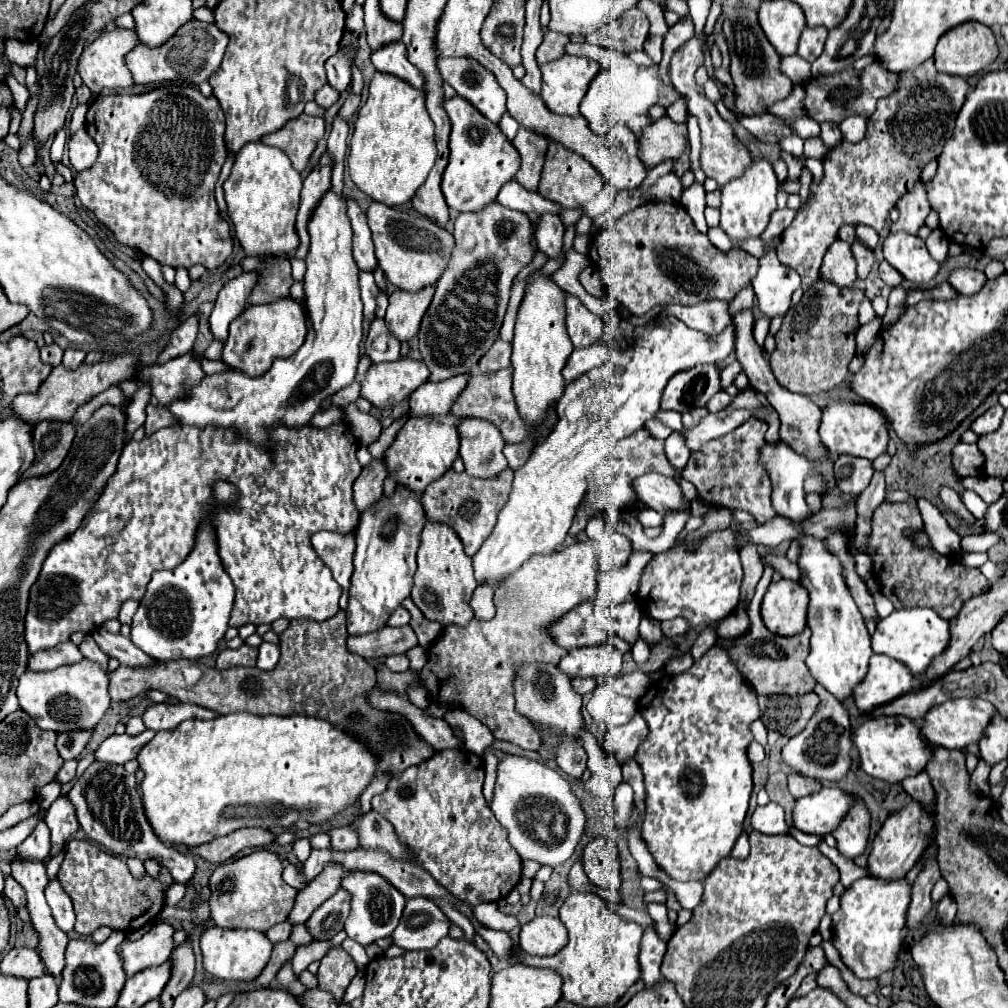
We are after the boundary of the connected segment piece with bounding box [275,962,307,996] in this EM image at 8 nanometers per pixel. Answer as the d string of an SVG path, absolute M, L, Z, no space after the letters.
M289 962L283 964L283 968L277 972L277 978L275 978L275 980L279 982L281 988L285 988L287 992L291 992L293 996L301 996L307 990L307 988L299 982L299 978L297 978L297 974L293 972L293 966L291 966Z

